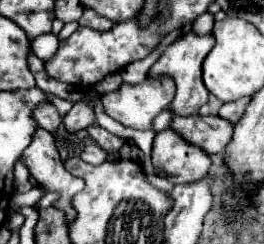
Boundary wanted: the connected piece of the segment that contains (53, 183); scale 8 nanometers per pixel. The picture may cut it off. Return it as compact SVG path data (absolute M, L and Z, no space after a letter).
M37 128L31 146L23 152L23 162L27 164L31 176L37 180L37 184L41 184L47 192L59 194L59 200L55 200L53 208L63 210L65 222L67 222L67 226L71 226L71 222L75 222L73 198L75 198L75 194L79 194L83 190L85 182L81 178L67 174L67 170L59 158L59 152L53 144L53 136L47 130Z

